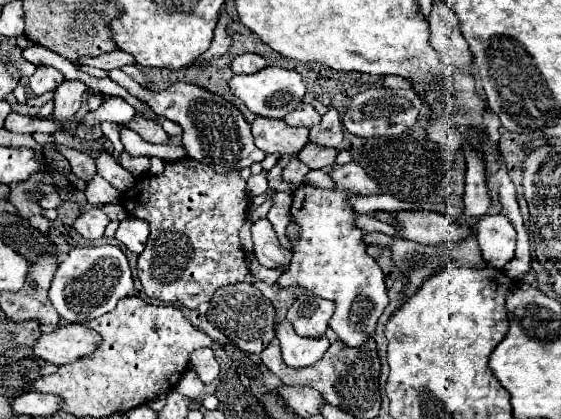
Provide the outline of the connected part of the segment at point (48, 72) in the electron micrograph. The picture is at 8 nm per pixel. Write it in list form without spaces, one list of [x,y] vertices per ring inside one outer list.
[[[39,65],[37,71],[29,77],[29,87],[35,95],[43,95],[51,89],[55,89],[65,77],[55,69],[55,67],[47,67],[47,65]]]

